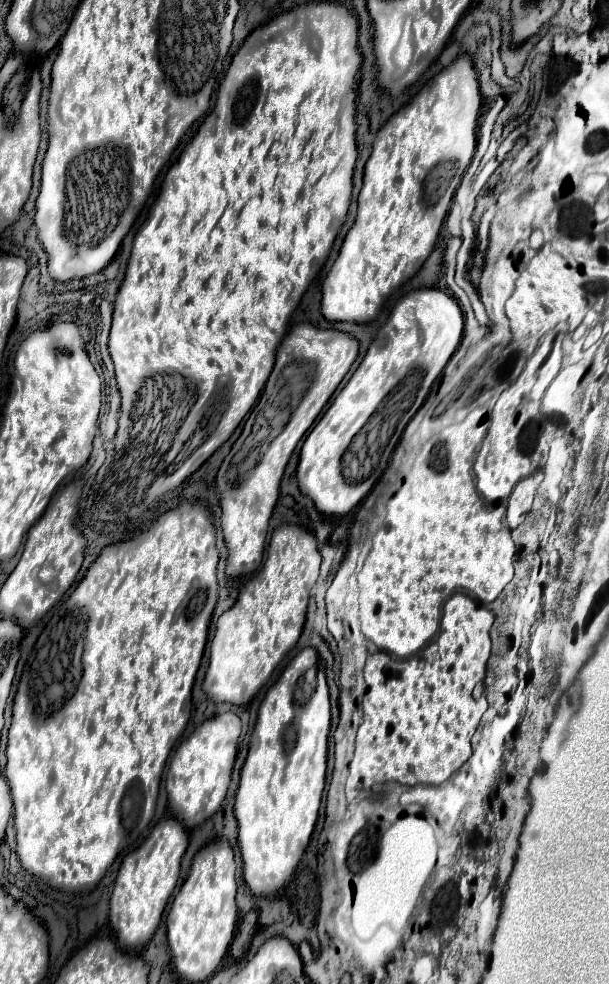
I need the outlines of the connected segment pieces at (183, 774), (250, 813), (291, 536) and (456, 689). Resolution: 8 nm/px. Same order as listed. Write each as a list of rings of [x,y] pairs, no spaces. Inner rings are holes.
[[[227,711],[213,719],[201,723],[191,737],[187,737],[173,753],[165,777],[165,787],[169,795],[169,809],[185,823],[187,829],[193,829],[207,821],[223,803],[225,793],[231,783],[231,771],[237,757],[237,741],[241,733],[241,719]]]
[[[305,647],[267,691],[241,769],[235,817],[239,821],[243,873],[253,895],[277,893],[291,879],[309,845],[325,789],[329,727],[325,671],[317,651]],[[289,733],[295,733],[295,743],[289,743]]]
[[[281,525],[273,531],[265,565],[241,589],[237,603],[217,621],[211,661],[203,681],[203,691],[211,701],[247,705],[269,681],[275,667],[301,635],[319,565],[321,555],[313,533],[297,525]]]
[[[457,593],[445,603],[439,635],[426,649],[407,659],[393,659],[385,651],[377,651],[367,657],[367,693],[363,695],[363,723],[357,733],[355,757],[351,761],[351,773],[347,779],[349,797],[355,789],[369,789],[375,783],[385,781],[399,781],[403,785],[439,785],[445,779],[449,779],[471,757],[471,737],[479,725],[481,715],[487,709],[485,697],[475,699],[473,689],[485,677],[485,665],[491,655],[491,625],[493,613],[489,609],[477,605],[469,595]]]

